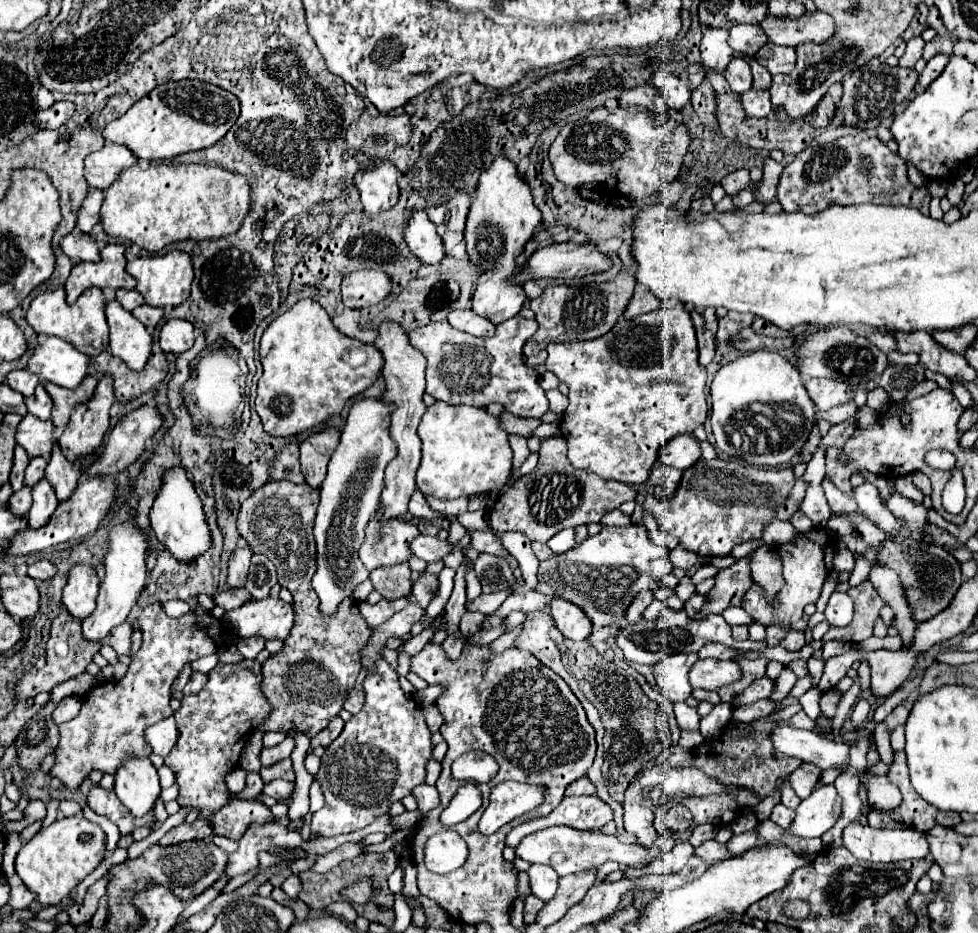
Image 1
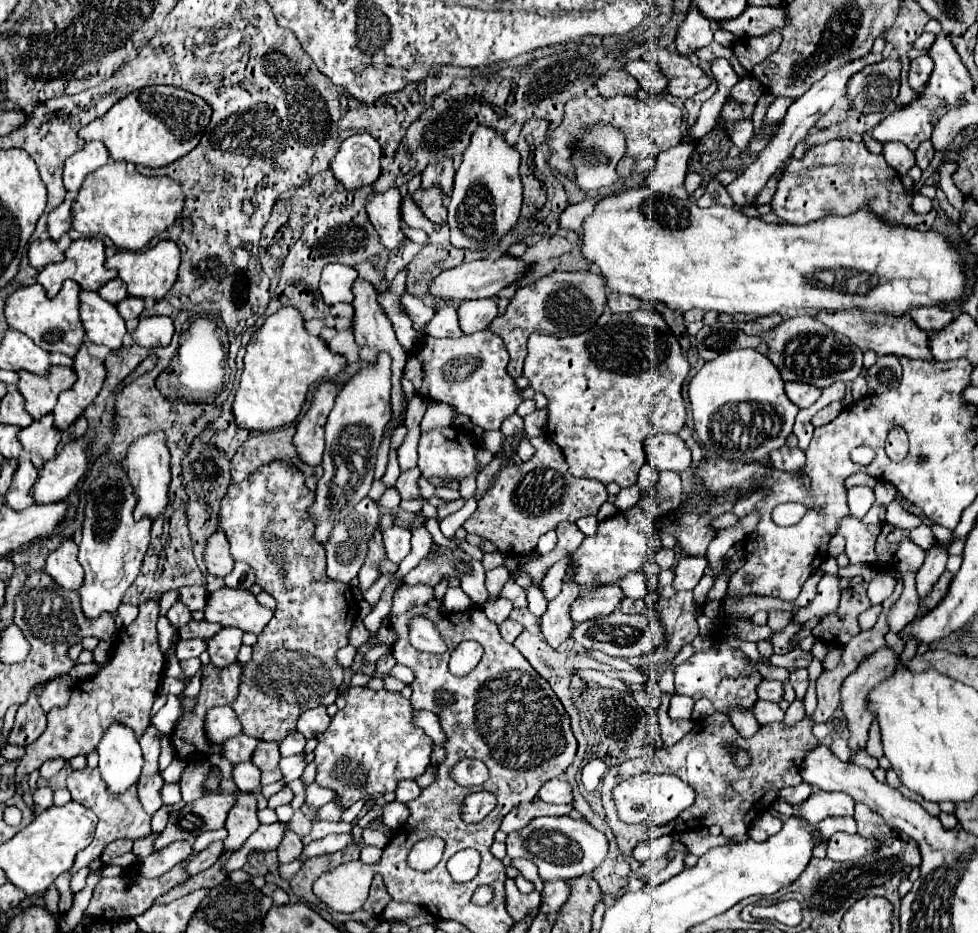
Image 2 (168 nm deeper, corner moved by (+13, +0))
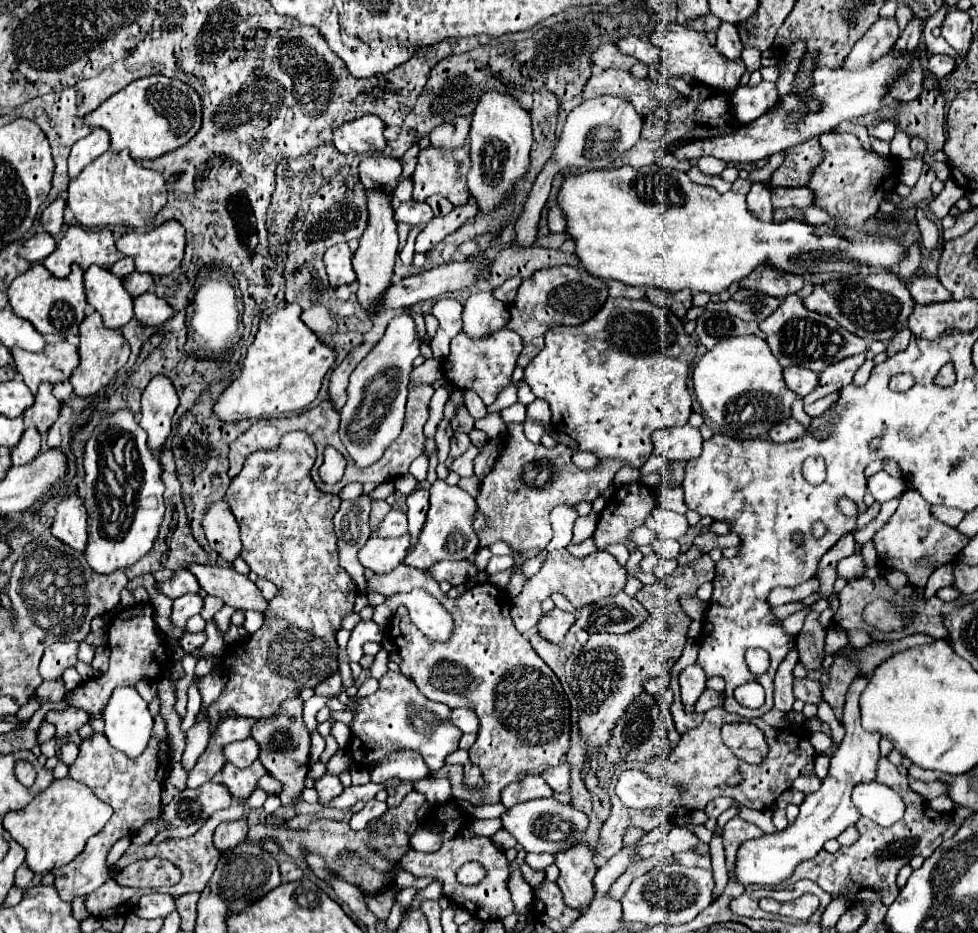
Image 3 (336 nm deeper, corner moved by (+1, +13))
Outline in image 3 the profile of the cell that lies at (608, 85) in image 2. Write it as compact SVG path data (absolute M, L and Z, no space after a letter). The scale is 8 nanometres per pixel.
M603 45L603 47L599 47L591 57L593 57L593 65L597 65L599 69L611 69L611 67L615 67L615 69L629 71L637 63L637 59L621 53L615 45Z

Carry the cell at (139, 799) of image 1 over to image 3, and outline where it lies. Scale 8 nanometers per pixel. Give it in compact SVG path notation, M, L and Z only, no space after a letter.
M133 687L115 689L105 711L105 735L109 743L129 755L129 759L137 759L151 737L153 717L147 709L147 703Z

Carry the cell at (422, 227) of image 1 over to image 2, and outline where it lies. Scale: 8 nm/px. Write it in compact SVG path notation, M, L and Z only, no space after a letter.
M397 188L377 192L365 204L367 216L377 230L381 244L389 250L399 248L399 244L405 240L405 236L401 232L401 210L399 210L399 206L401 206L401 194Z

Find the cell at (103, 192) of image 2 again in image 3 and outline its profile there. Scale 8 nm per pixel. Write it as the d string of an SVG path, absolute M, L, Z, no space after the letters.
M105 151L97 157L81 175L69 183L67 207L75 213L75 219L85 229L97 229L107 225L123 225L143 229L153 223L153 217L167 203L165 179L159 171L145 169L129 151Z

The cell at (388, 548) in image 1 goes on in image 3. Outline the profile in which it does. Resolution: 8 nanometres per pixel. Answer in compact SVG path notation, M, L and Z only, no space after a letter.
M359 495L357 499L347 499L341 503L339 511L333 517L335 533L339 539L337 545L339 545L341 567L359 585L361 593L365 593L365 575L363 575L363 565L357 559L357 553L371 535L371 531L369 531L371 501L373 499L369 495Z

